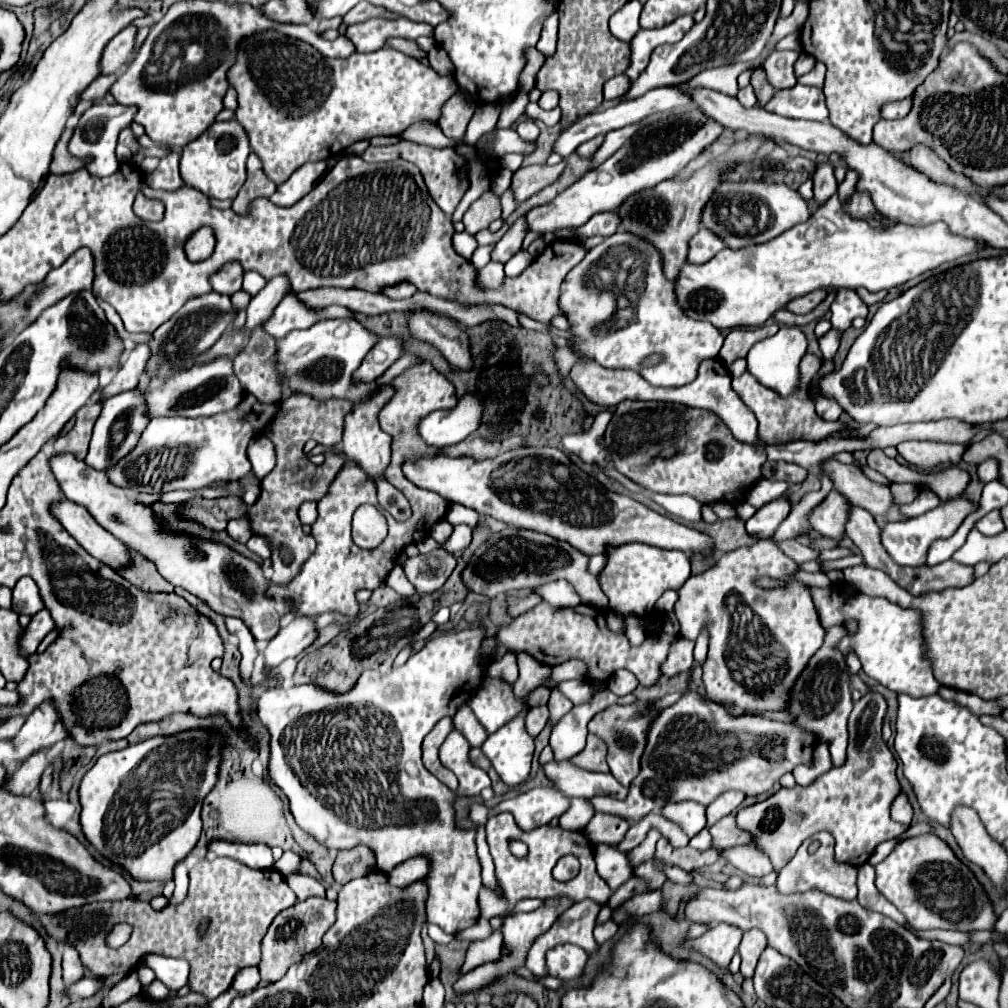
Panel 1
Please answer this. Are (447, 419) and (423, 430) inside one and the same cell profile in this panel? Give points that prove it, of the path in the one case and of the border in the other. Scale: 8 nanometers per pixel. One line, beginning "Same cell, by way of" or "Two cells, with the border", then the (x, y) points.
Same cell, by way of (438, 428)

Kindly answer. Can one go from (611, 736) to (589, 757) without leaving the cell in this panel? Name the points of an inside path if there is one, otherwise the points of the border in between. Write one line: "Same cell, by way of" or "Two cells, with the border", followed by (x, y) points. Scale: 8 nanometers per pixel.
Two cells, with the border (589, 733), (595, 734), (598, 738), (600, 738), (602, 742), (604, 742), (605, 747), (607, 747), (607, 763), (609, 766), (609, 773)

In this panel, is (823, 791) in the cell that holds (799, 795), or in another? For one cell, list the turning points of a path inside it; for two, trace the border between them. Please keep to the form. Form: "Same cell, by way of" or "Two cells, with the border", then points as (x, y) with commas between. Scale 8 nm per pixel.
Same cell, by way of (812, 795)

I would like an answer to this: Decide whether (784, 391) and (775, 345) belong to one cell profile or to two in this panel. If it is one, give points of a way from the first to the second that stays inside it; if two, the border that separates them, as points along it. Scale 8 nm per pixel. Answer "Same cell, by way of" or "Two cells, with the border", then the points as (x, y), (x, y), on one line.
Same cell, by way of (782, 368)

